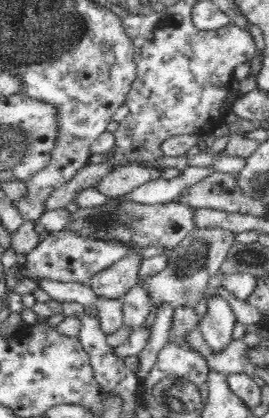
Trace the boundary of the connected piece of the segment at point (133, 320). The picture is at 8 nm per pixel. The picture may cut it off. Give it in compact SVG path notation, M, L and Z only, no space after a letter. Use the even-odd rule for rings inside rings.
M141 283L136 284L122 300L124 300L123 326L140 329L155 307L148 295L148 288L144 288Z

